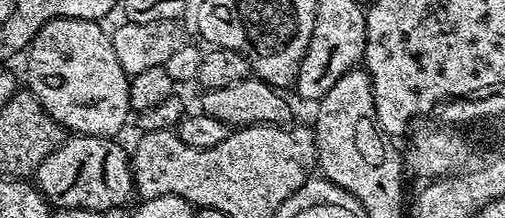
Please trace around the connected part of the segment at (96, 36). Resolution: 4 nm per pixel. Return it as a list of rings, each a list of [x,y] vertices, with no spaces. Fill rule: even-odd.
[[[56,17],[45,22],[40,29],[33,35],[33,41],[28,47],[27,54],[29,54],[29,67],[25,70],[25,78],[27,81],[27,88],[39,100],[39,104],[49,117],[53,119],[56,125],[64,128],[66,131],[72,132],[77,136],[88,136],[90,138],[103,138],[106,140],[113,140],[112,138],[120,132],[125,126],[125,121],[130,121],[131,111],[129,108],[129,80],[130,75],[126,74],[123,64],[119,60],[119,56],[115,54],[112,37],[103,28],[104,25],[100,21],[87,21],[81,19],[71,19],[66,17]]]

